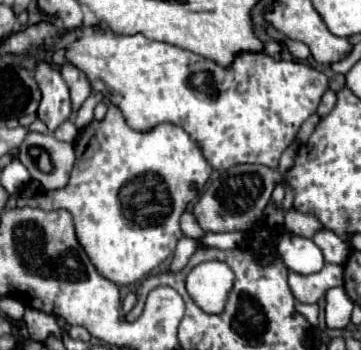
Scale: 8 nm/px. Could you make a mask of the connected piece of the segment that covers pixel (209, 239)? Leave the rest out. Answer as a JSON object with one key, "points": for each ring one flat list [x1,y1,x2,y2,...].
{"points":[[206,233,200,243,208,247,218,247,218,249,232,249,244,241,244,233]]}

